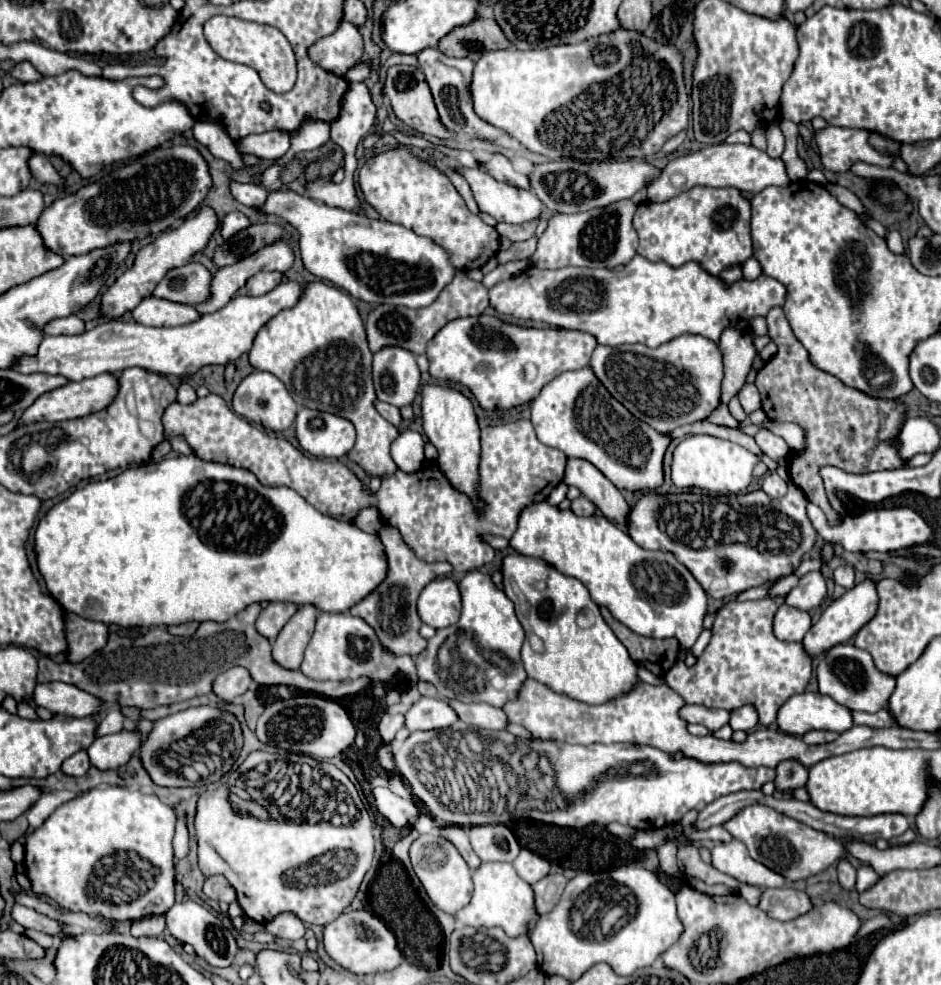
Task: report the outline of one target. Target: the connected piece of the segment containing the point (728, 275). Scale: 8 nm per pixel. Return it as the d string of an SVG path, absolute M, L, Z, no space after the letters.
M731 265L727 269L723 269L723 273L719 273L719 277L725 281L725 283L735 283L743 277L743 271L739 265Z

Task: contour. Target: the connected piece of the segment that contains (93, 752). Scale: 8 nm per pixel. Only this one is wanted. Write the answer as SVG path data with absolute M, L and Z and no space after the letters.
M123 729L115 735L97 737L87 753L91 757L91 765L97 769L117 769L131 759L131 755L139 749L139 743L141 737L137 733Z

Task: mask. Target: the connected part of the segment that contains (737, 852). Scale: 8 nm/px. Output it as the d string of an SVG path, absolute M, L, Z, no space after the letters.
M741 841L717 843L711 849L711 855L713 855L715 869L731 875L733 879L737 879L741 883L755 885L761 889L783 887L787 883L787 879L781 873L775 873L773 869L765 867L759 861L753 861L751 855L747 853L747 847Z

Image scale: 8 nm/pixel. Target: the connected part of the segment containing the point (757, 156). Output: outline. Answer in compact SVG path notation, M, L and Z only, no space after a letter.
M711 145L681 157L671 159L655 177L655 181L647 189L649 201L669 201L671 197L677 197L679 193L685 193L693 189L695 185L703 187L735 187L747 193L759 193L765 187L771 185L789 185L789 177L785 171L785 165L781 159L771 159L765 151L755 149L753 145Z

